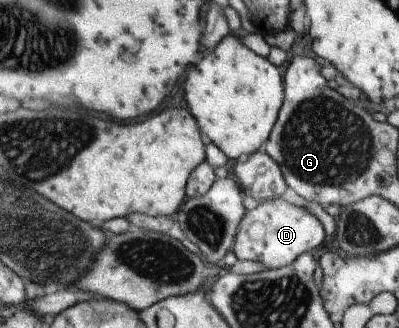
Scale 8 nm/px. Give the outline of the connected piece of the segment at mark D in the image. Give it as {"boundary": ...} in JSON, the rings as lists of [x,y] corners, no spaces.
{"boundary":[[[284,199],[268,200],[247,211],[235,237],[233,251],[240,260],[259,261],[267,269],[275,270],[294,263],[307,251],[318,249],[324,237],[324,225],[302,207]]]}

